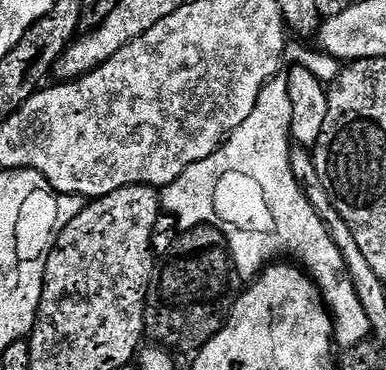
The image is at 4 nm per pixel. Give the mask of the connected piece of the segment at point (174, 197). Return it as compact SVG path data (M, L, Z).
M275 75L256 96L249 108L249 117L234 129L222 146L212 156L190 165L177 180L162 189L160 205L175 218L176 233L191 231L197 226L213 226L219 230L227 240L234 273L246 280L259 276L264 267L280 257L283 242L293 253L304 254L313 265L327 266L317 282L333 304L338 345L340 342L343 348L355 346L368 341L369 318L348 278L342 253L336 249L331 231L319 221L317 212L293 176L292 114L287 77Z

